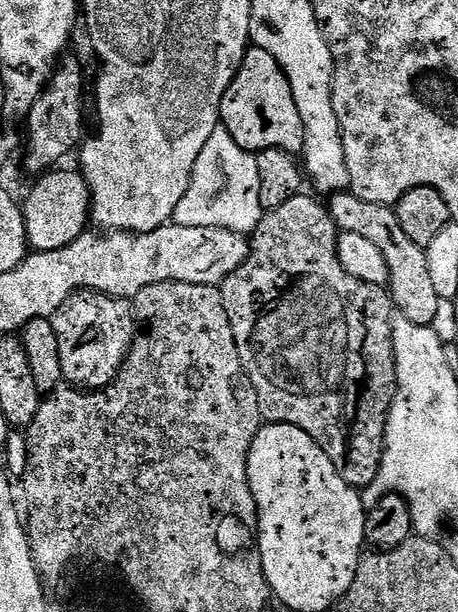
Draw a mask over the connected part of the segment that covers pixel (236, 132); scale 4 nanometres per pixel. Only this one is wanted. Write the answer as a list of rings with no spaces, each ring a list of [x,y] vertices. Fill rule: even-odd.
[[[258,48],[248,49],[231,89],[223,97],[221,122],[235,143],[248,152],[267,150],[295,156],[303,149],[305,128],[301,124],[301,112],[297,112],[289,80],[279,65]]]

